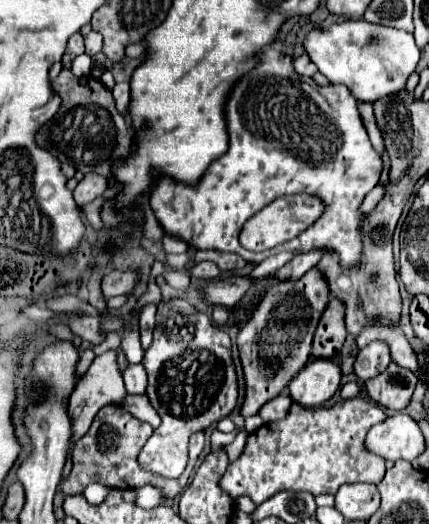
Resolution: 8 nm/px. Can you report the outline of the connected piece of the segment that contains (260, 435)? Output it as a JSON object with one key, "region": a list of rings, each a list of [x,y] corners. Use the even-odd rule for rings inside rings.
{"region":[[[347,399],[347,403],[335,403],[333,407],[301,407],[299,403],[293,403],[289,409],[289,415],[283,421],[273,421],[263,425],[261,429],[253,431],[247,437],[247,445],[243,455],[233,461],[225,475],[219,481],[219,487],[233,499],[237,501],[239,497],[249,497],[255,505],[261,505],[265,499],[275,495],[277,491],[291,489],[291,491],[307,491],[311,495],[321,495],[321,493],[331,493],[335,495],[337,489],[345,483],[379,483],[385,475],[385,461],[381,457],[375,457],[373,453],[367,453],[363,449],[363,441],[367,431],[375,425],[381,423],[387,415],[383,413],[381,407],[371,405],[365,399]]]}

